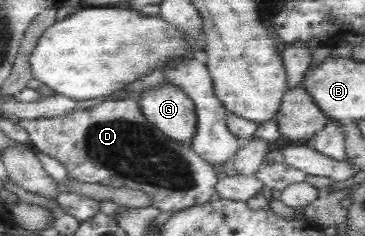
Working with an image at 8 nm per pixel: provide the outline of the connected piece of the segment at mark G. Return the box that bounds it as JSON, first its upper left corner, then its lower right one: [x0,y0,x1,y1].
[140,83,197,146]

